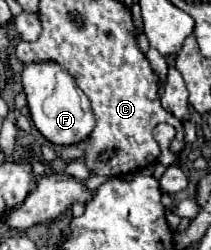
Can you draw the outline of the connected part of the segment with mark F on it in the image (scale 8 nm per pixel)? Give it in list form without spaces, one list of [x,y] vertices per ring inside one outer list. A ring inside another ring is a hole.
[[[29,63],[23,69],[23,91],[37,131],[53,145],[75,145],[85,141],[95,129],[95,117],[89,99],[79,91],[75,79],[57,63]]]

